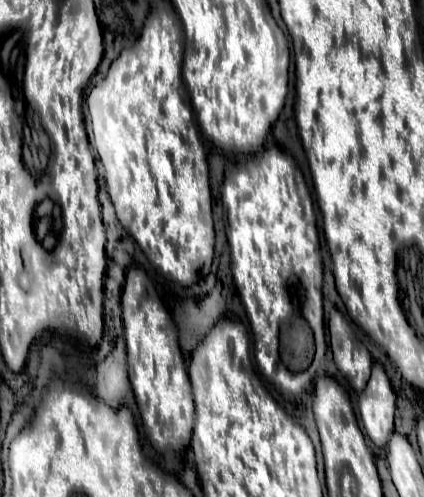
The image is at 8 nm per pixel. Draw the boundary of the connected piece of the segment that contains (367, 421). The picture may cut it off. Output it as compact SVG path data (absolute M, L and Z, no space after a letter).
M381 364L373 366L367 388L359 396L359 414L363 432L369 436L369 440L375 446L385 448L393 434L395 394Z

